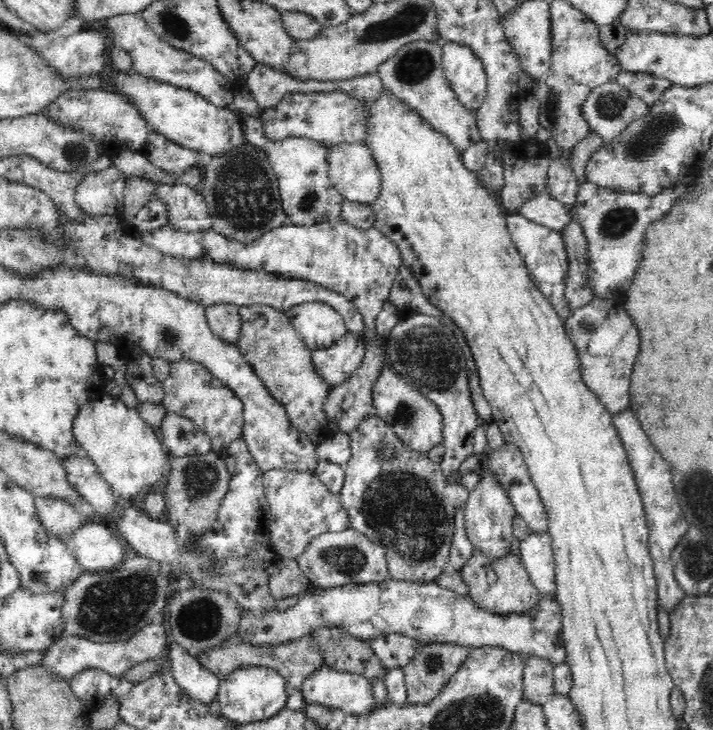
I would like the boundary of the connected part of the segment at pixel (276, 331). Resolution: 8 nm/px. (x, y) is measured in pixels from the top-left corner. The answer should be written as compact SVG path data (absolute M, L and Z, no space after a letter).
M251 303L238 306L238 349L256 370L258 377L272 391L274 398L288 411L293 428L303 436L309 436L317 445L333 434L327 423L323 402L330 387L318 379L311 367L310 350L302 340L298 329L292 325L287 312L276 306Z

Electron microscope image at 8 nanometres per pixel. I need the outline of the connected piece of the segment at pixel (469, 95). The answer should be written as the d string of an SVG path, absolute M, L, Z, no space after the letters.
M443 44L443 67L455 97L464 108L475 113L487 94L484 65L470 48Z

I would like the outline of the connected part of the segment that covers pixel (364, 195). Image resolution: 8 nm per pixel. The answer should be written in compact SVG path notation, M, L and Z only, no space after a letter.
M341 142L326 151L326 168L331 185L344 202L370 204L380 190L380 173L376 161L364 143Z

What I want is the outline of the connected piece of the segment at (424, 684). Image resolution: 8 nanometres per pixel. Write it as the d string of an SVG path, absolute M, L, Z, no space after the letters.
M417 641L414 656L403 668L406 686L408 687L409 702L416 705L426 705L428 702L432 702L461 669L466 658L470 656L470 652L472 652L472 647L461 643Z

